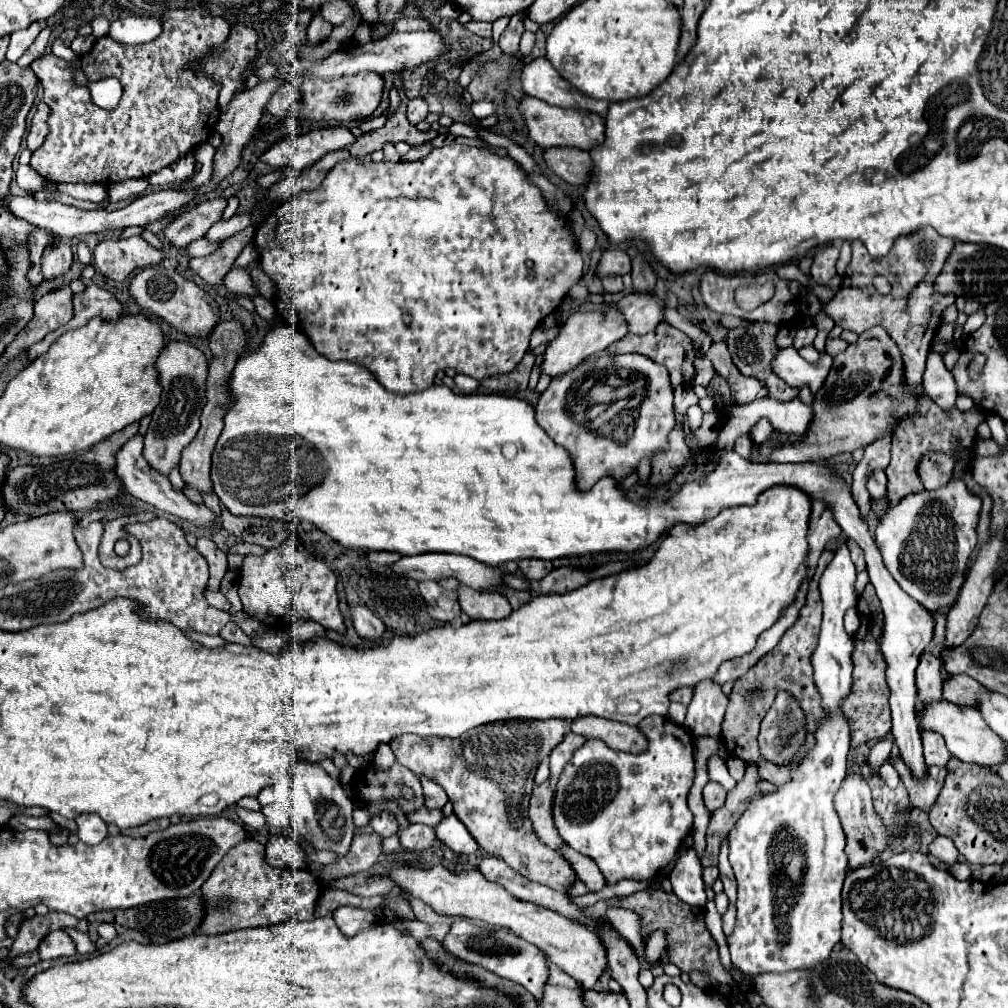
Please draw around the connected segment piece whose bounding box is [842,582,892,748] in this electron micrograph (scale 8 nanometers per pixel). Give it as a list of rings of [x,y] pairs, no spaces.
[[[870,582],[866,584],[862,598],[868,602],[870,608],[870,630],[868,630],[868,672],[860,672],[860,682],[852,682],[852,690],[850,694],[842,700],[842,714],[844,718],[850,722],[850,746],[858,748],[860,744],[868,742],[868,740],[880,740],[890,732],[892,726],[892,716],[890,716],[890,706],[888,706],[888,698],[890,698],[890,688],[886,684],[886,660],[884,654],[880,654],[880,642],[882,642],[882,626],[884,626],[884,618],[882,618],[882,608],[876,596],[874,586],[870,586]]]

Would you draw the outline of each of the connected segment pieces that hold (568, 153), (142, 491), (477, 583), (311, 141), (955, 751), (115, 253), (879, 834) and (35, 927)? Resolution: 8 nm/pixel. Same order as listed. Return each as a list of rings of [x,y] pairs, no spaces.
[[[550,148],[550,150],[544,150],[542,154],[546,166],[556,172],[556,176],[560,176],[562,180],[570,182],[570,184],[584,184],[586,182],[586,176],[590,172],[590,166],[592,166],[592,160],[590,160],[590,154],[584,152],[584,150],[578,150],[578,148]]]
[[[136,434],[136,436],[132,436],[132,438],[118,450],[118,454],[116,454],[116,470],[114,470],[114,472],[116,472],[118,478],[122,480],[124,488],[126,488],[132,496],[136,496],[138,500],[144,500],[144,502],[156,506],[158,510],[170,512],[170,514],[174,514],[174,516],[180,516],[180,518],[188,520],[188,522],[196,522],[196,524],[200,524],[200,526],[212,526],[212,524],[216,524],[216,516],[214,516],[206,506],[196,506],[196,504],[192,504],[184,494],[174,492],[170,480],[168,480],[166,476],[154,472],[154,470],[148,466],[148,462],[142,458],[142,446],[144,446],[144,438],[142,438],[140,434]]]
[[[418,554],[418,556],[402,556],[398,562],[390,566],[394,574],[408,576],[416,582],[422,580],[442,580],[448,576],[458,578],[462,584],[476,590],[492,590],[502,582],[500,570],[480,564],[466,556],[454,554]]]
[[[346,126],[316,128],[316,130],[304,132],[296,138],[274,142],[260,156],[260,160],[274,168],[288,166],[296,174],[300,174],[304,168],[308,168],[316,160],[320,160],[326,152],[340,150],[352,142],[354,142],[354,136],[350,134],[350,130]]]
[[[934,700],[934,702],[930,702],[930,706],[922,706],[918,716],[920,716],[922,730],[934,730],[934,732],[942,734],[950,754],[956,756],[958,760],[974,762],[974,764],[990,766],[990,768],[996,768],[1004,760],[1006,744],[1002,742],[1002,738],[998,738],[988,728],[988,724],[982,720],[982,716],[976,708],[972,708],[972,706],[954,706],[952,702],[946,702],[946,700]]]
[[[140,236],[128,240],[104,240],[94,248],[96,268],[116,282],[128,278],[136,268],[160,264],[162,258],[162,252],[146,244]]]
[[[852,774],[852,776],[848,776],[842,782],[842,786],[840,786],[840,790],[836,792],[836,798],[834,798],[834,808],[836,808],[836,812],[838,812],[840,820],[842,820],[842,826],[844,826],[844,834],[846,834],[846,856],[848,856],[850,870],[870,864],[894,840],[894,832],[882,822],[882,818],[876,814],[876,810],[872,806],[868,784],[858,774]]]
[[[48,912],[44,916],[32,916],[18,930],[18,936],[14,940],[14,946],[12,946],[10,954],[18,956],[18,954],[24,954],[24,952],[32,952],[32,950],[36,950],[38,942],[48,932],[62,930],[66,926],[86,932],[88,930],[88,920],[78,920],[78,918],[74,918],[70,914],[64,914],[64,912]]]

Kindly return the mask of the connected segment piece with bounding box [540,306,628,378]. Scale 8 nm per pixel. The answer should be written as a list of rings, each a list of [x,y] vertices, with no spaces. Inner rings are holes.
[[[610,306],[606,312],[594,310],[594,312],[572,312],[572,316],[566,318],[562,324],[560,334],[548,344],[544,352],[544,360],[540,364],[540,374],[546,374],[550,378],[558,378],[570,370],[574,370],[578,364],[582,364],[588,356],[606,350],[612,342],[620,340],[622,336],[628,334],[626,322],[614,306]]]

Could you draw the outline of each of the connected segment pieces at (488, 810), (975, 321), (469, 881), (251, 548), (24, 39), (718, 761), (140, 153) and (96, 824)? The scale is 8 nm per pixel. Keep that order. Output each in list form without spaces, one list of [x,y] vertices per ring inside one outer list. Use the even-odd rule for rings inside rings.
[[[510,720],[510,722],[474,728],[462,738],[422,738],[414,734],[402,734],[390,740],[390,748],[396,756],[396,762],[410,768],[416,776],[424,774],[432,778],[446,790],[453,804],[453,813],[464,822],[468,832],[488,854],[502,858],[516,872],[524,874],[534,882],[554,886],[554,890],[566,890],[566,886],[576,878],[576,874],[560,854],[554,854],[550,846],[542,846],[542,842],[538,842],[538,836],[534,836],[534,828],[530,826],[530,816],[528,816],[528,800],[534,788],[534,774],[538,764],[564,740],[568,730],[570,722],[562,720],[542,720],[542,722]]]
[[[978,310],[976,314],[968,316],[968,320],[966,320],[964,328],[962,328],[962,330],[964,330],[964,336],[968,336],[968,334],[972,334],[976,328],[980,328],[982,322],[984,322],[984,310]]]
[[[442,864],[434,868],[416,868],[416,866],[398,866],[390,868],[388,876],[396,882],[402,892],[426,902],[436,914],[442,916],[460,916],[470,920],[480,920],[492,926],[506,926],[526,942],[538,946],[556,966],[574,976],[582,990],[594,986],[600,974],[606,970],[606,948],[598,934],[578,922],[562,918],[560,914],[514,898],[506,888],[488,882],[478,870],[454,874]]]
[[[240,542],[240,544],[230,548],[230,554],[242,554],[242,556],[246,556],[246,554],[264,554],[264,552],[266,552],[266,548],[256,546],[256,544],[248,544],[248,542]]]
[[[32,22],[26,30],[16,30],[10,36],[12,40],[10,40],[10,46],[8,46],[8,52],[6,52],[6,60],[16,62],[28,50],[28,46],[36,40],[36,36],[40,34],[40,30],[42,30],[42,26],[38,22]]]
[[[712,754],[712,756],[708,758],[708,775],[710,780],[722,784],[727,792],[732,790],[737,784],[737,782],[729,775],[724,760],[722,760],[718,754]]]
[[[202,6],[166,10],[160,22],[162,22],[162,34],[154,38],[154,42],[126,46],[126,44],[114,42],[110,36],[102,36],[96,40],[90,52],[78,56],[80,70],[84,72],[88,82],[98,82],[100,78],[106,78],[106,76],[114,76],[122,82],[124,94],[116,110],[102,110],[90,100],[90,90],[74,82],[76,68],[70,62],[64,62],[62,58],[56,58],[54,54],[46,54],[30,64],[30,68],[34,70],[34,74],[44,86],[42,100],[50,106],[50,118],[48,118],[50,134],[46,136],[46,142],[38,150],[32,152],[32,160],[30,160],[30,166],[44,180],[54,182],[54,184],[74,182],[74,184],[110,186],[122,180],[146,178],[178,162],[188,152],[208,142],[208,138],[216,134],[214,126],[218,124],[218,118],[220,118],[220,108],[218,108],[220,86],[208,80],[204,74],[190,70],[186,62],[190,62],[190,58],[194,60],[196,54],[204,56],[212,46],[222,44],[228,38],[230,24],[224,18],[218,18],[210,14],[208,10],[202,10]]]
[[[80,814],[76,818],[76,824],[78,824],[78,838],[86,844],[100,844],[108,834],[106,824],[96,814]]]

